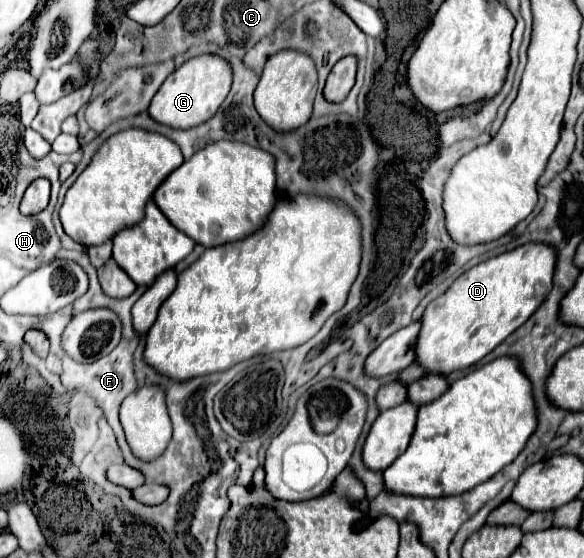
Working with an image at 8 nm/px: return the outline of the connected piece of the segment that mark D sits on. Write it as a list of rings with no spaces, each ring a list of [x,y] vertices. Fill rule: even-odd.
[[[526,243],[508,253],[502,253],[484,263],[478,263],[476,267],[462,273],[444,295],[434,299],[426,307],[422,317],[424,327],[422,327],[422,335],[418,343],[416,361],[424,365],[428,373],[442,373],[442,375],[450,375],[456,369],[466,369],[478,363],[492,349],[496,349],[510,333],[514,333],[522,323],[526,323],[532,317],[532,313],[544,303],[544,299],[552,291],[556,263],[558,263],[558,249],[554,251],[554,245]]]

